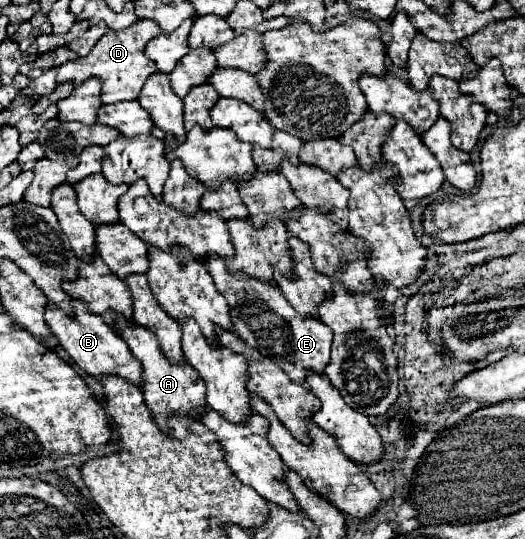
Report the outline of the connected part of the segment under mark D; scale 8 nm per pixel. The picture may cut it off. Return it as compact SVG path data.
M141 19L137 23L133 23L127 29L121 31L107 31L91 49L89 55L79 57L71 63L63 63L57 67L57 83L63 81L71 81L75 85L81 85L85 79L89 77L99 77L103 83L103 91L101 91L101 101L103 103L119 103L125 99L137 99L147 77L151 73L155 73L155 63L151 63L151 59L145 57L145 45L149 39L157 37L161 33L159 25L155 21L149 19Z

